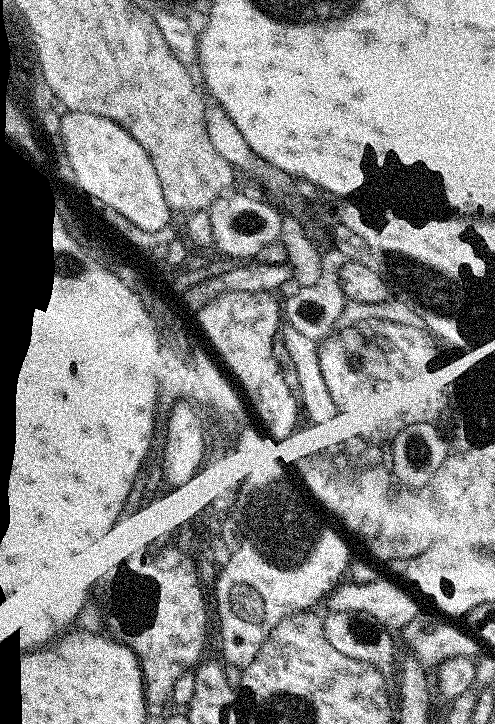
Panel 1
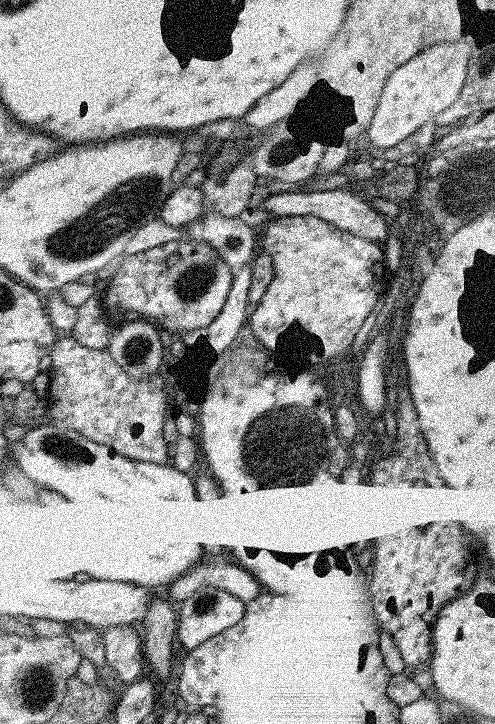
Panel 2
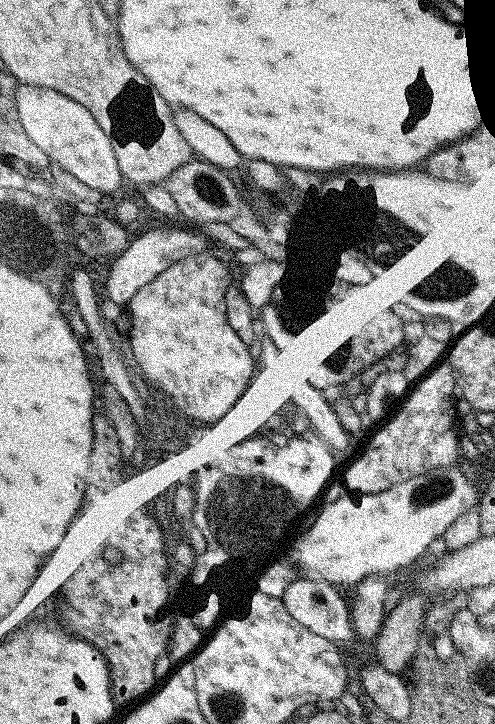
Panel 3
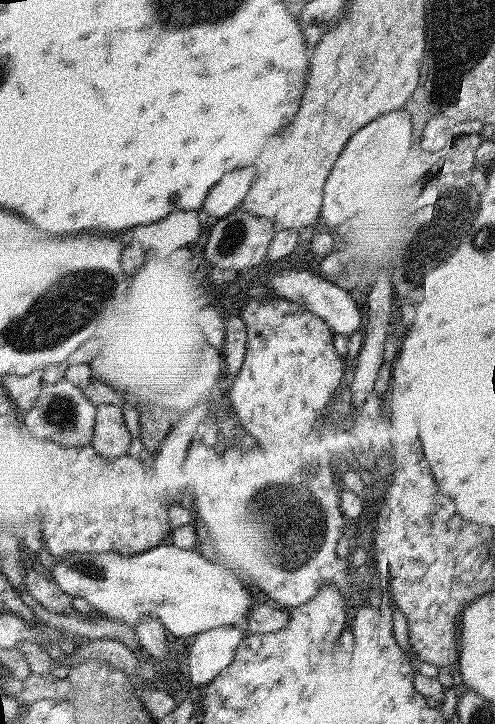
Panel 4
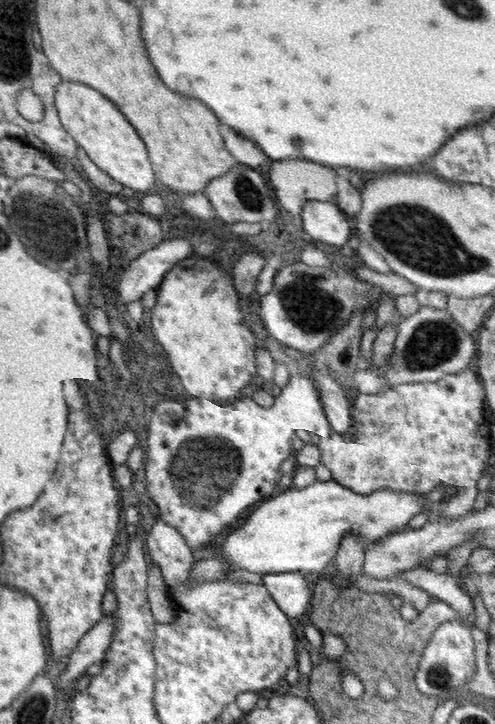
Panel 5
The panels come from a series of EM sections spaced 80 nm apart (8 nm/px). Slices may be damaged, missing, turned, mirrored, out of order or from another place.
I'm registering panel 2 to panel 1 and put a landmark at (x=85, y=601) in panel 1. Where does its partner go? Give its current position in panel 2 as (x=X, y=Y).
(x=485, y=557)

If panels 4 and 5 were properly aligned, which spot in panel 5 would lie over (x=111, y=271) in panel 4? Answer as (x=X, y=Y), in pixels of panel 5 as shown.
(x=367, y=209)

